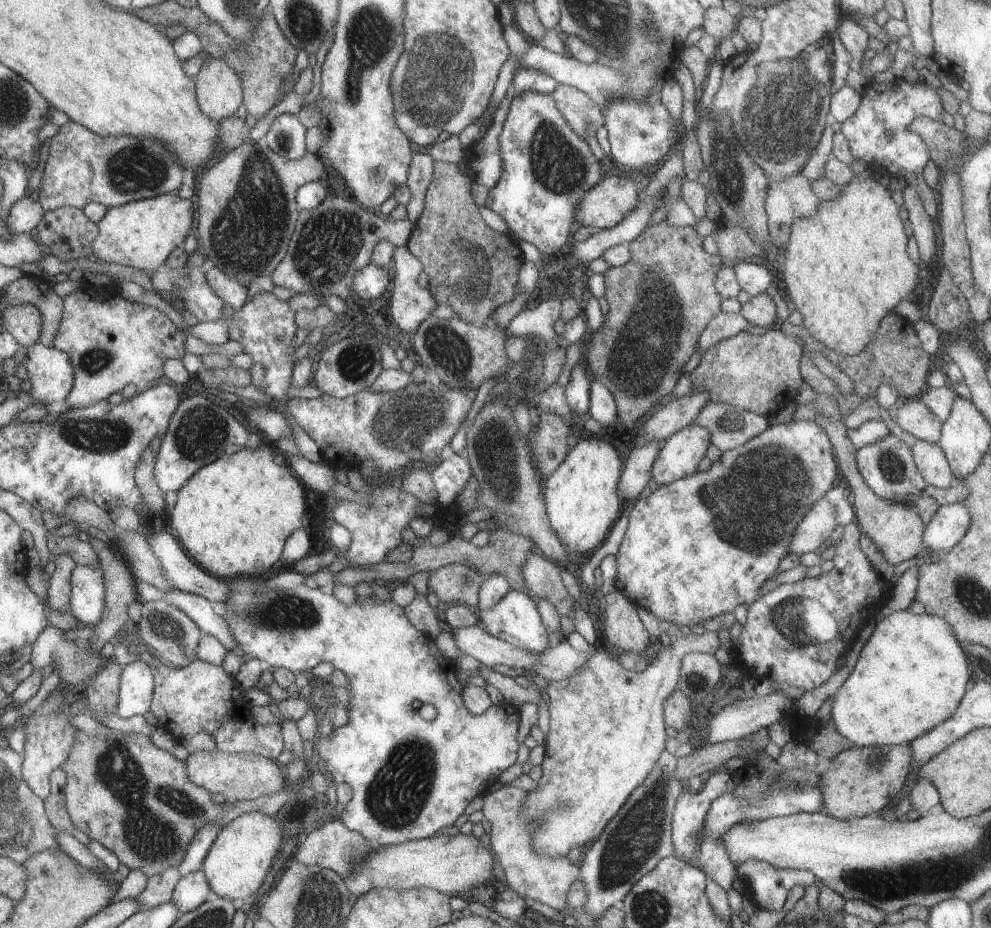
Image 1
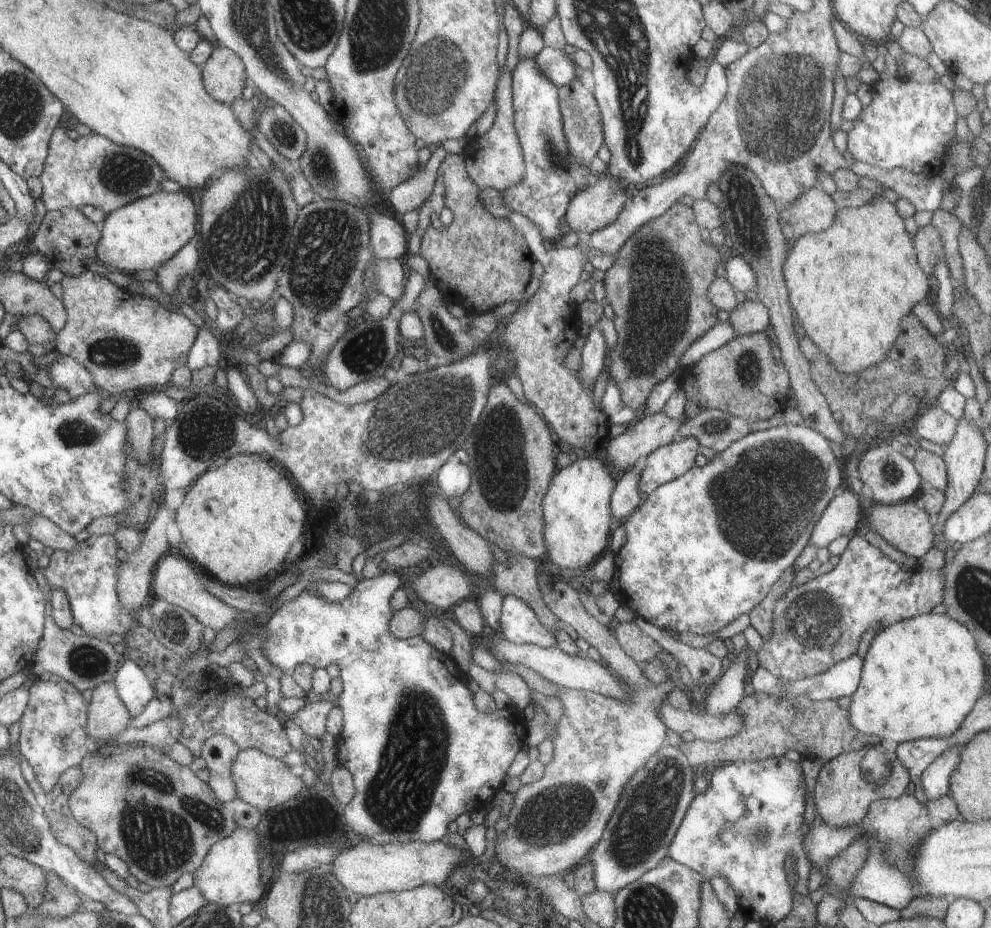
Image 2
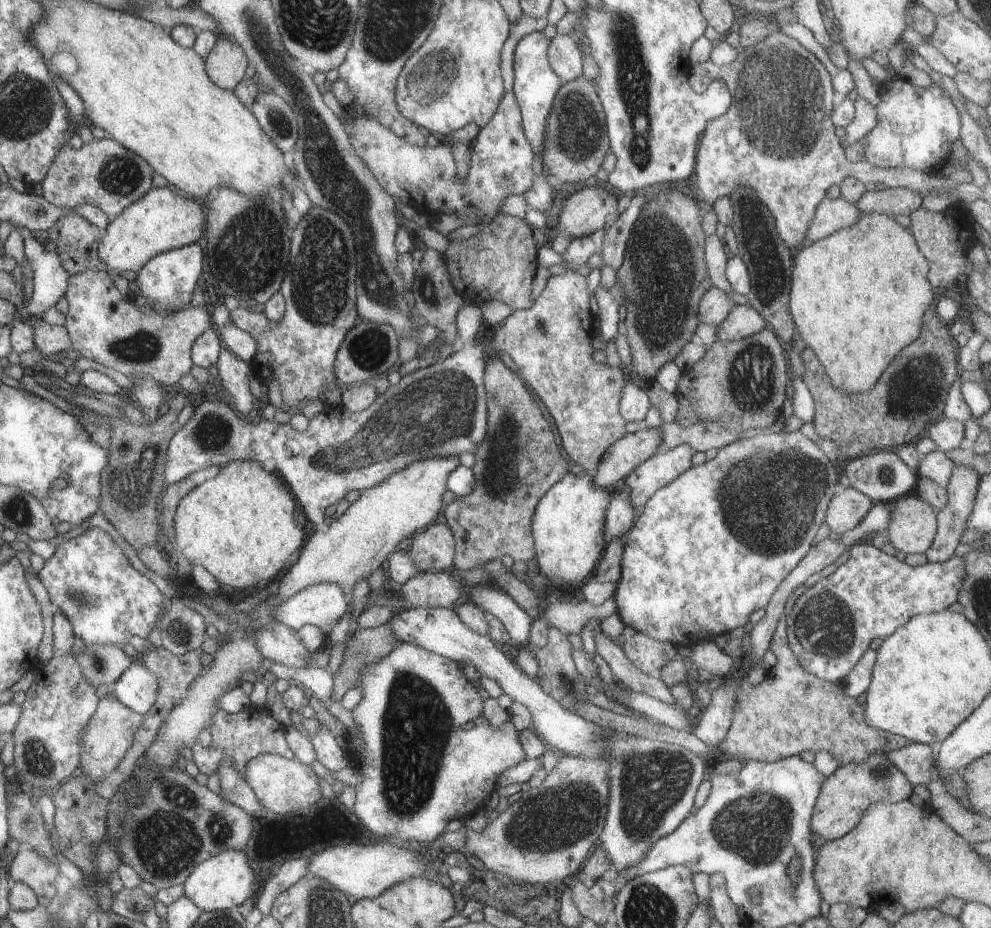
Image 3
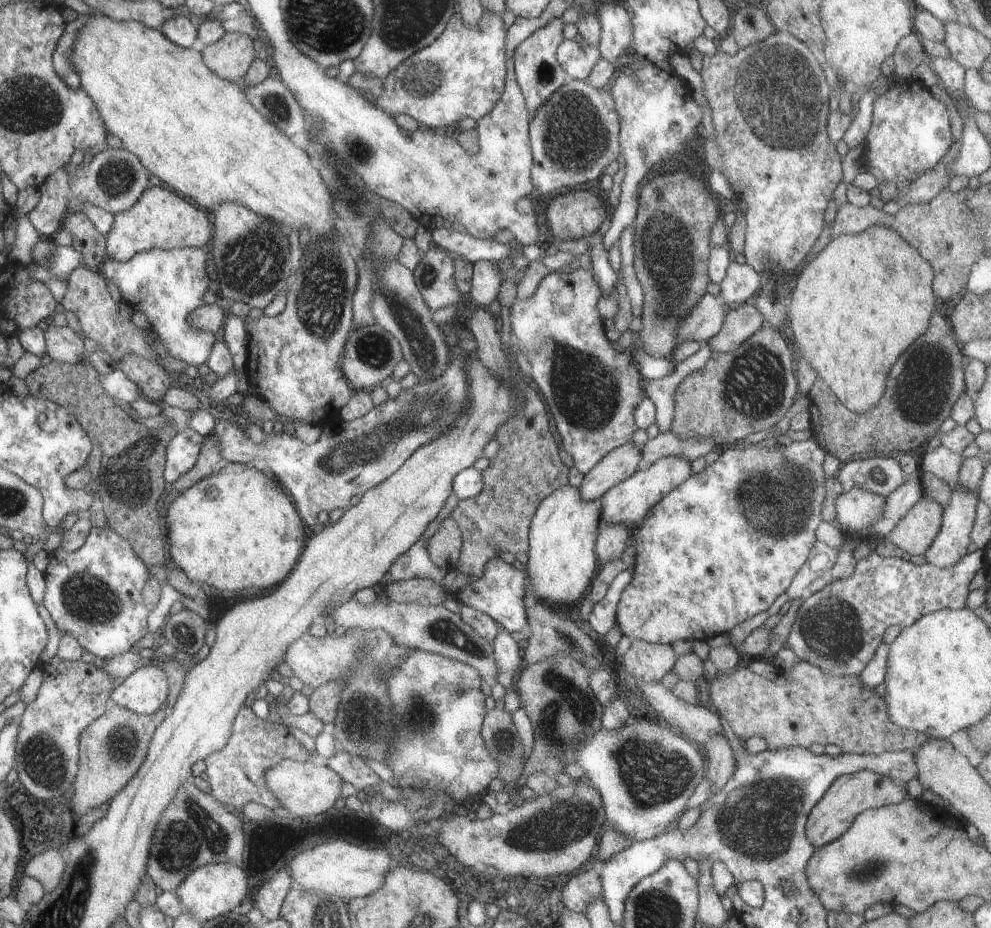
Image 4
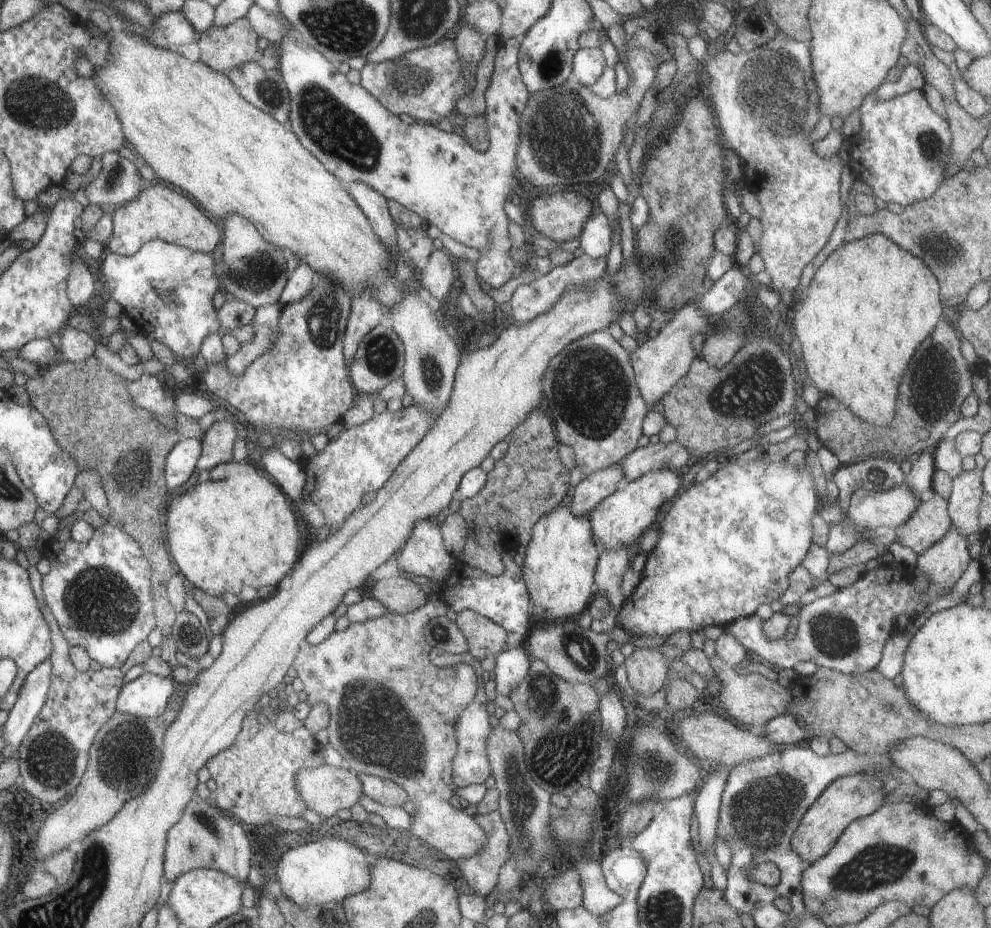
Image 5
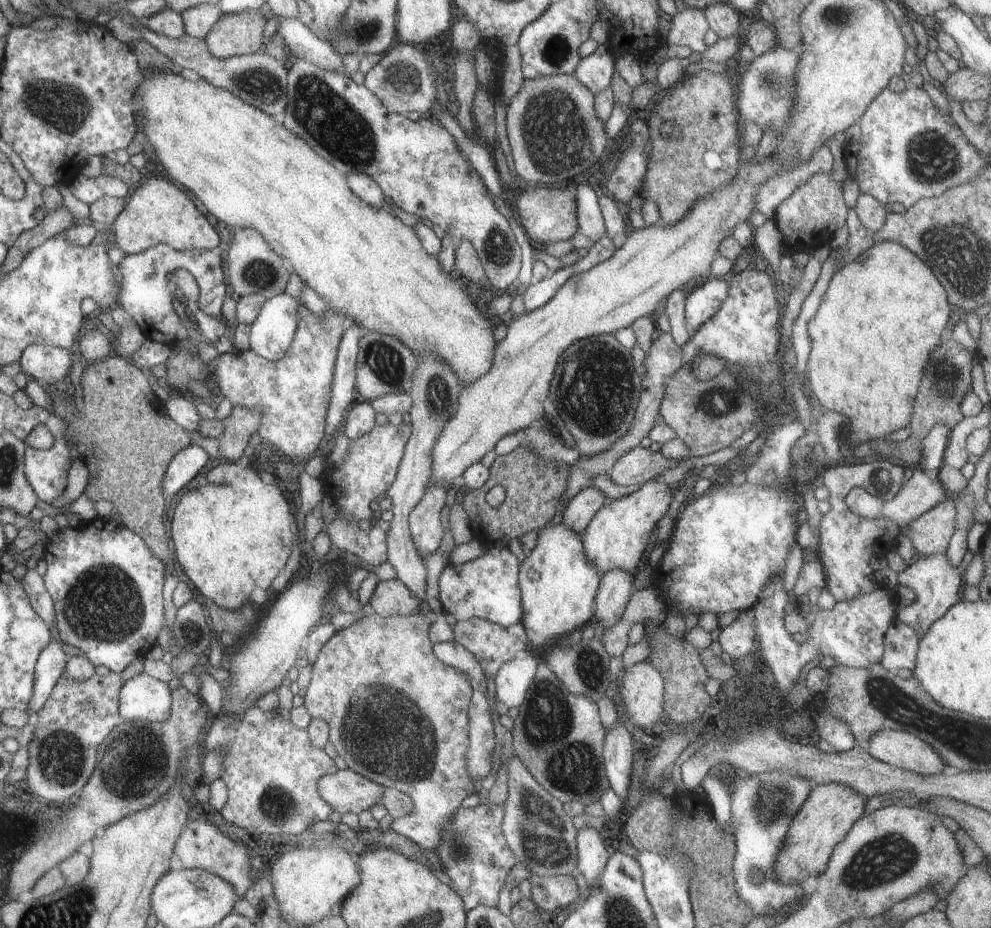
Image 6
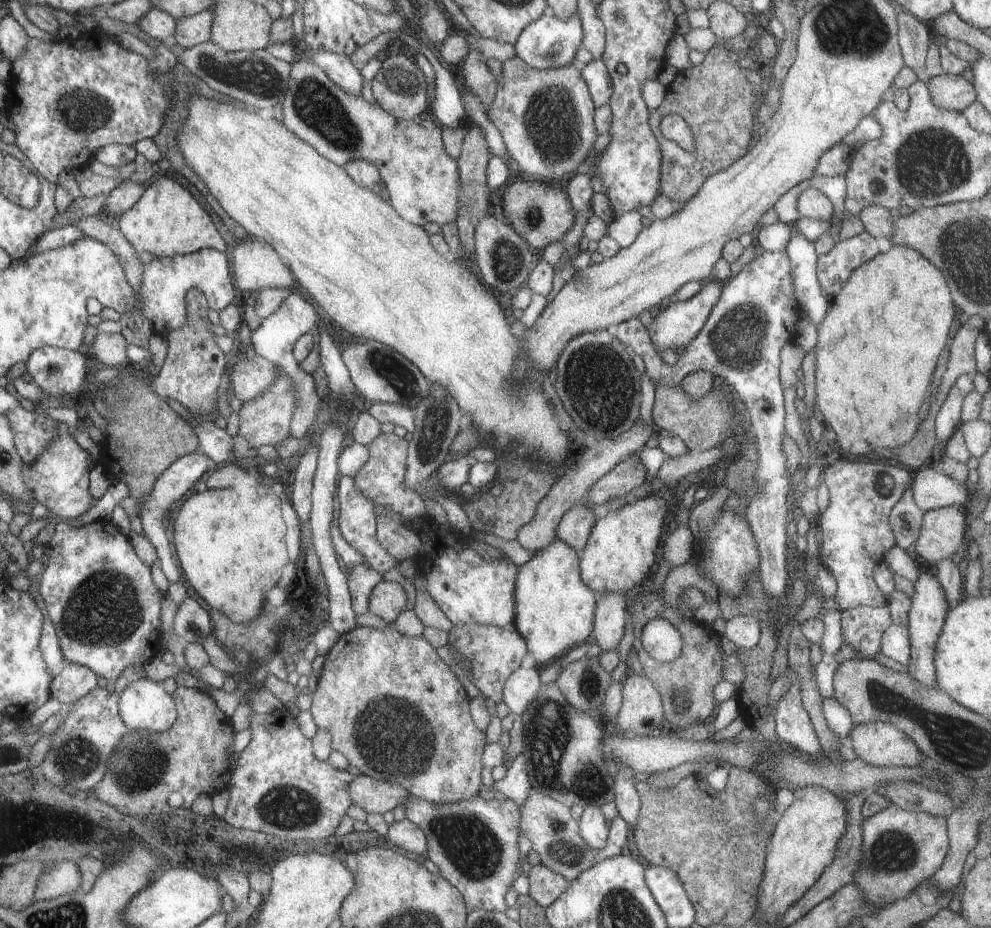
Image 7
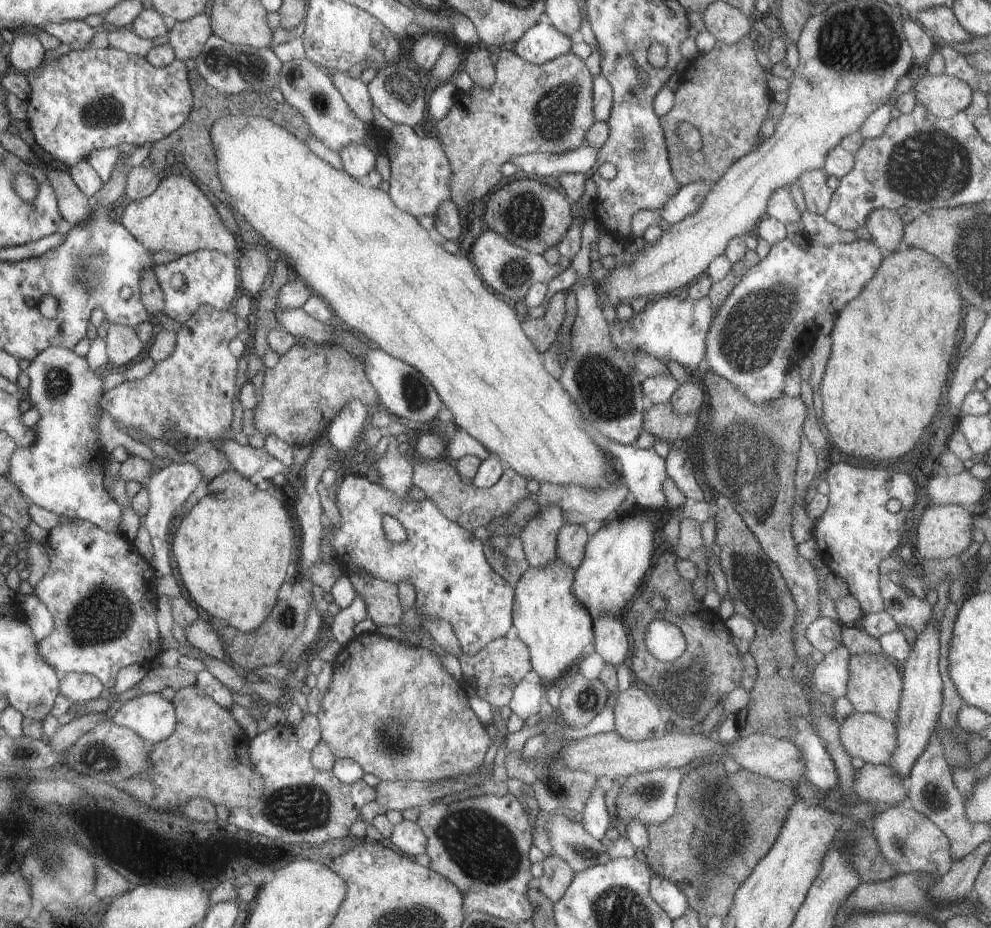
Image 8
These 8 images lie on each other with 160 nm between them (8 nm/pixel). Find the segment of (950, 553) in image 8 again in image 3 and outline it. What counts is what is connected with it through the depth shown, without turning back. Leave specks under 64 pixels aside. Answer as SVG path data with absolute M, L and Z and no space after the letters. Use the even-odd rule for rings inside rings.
M915 494L900 497L892 504L890 520L886 534L897 551L909 556L930 549L937 532L937 518L924 500Z

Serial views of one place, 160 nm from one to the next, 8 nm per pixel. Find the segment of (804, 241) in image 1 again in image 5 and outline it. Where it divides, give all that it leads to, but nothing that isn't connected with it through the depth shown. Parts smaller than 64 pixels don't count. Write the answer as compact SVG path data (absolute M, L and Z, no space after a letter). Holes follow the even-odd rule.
M870 234L869 236L864 236L861 240L852 239L850 241L844 241L838 249L834 250L822 263L819 270L816 271L805 293L796 301L792 302L791 307L797 306L797 303L801 303L801 305L797 311L790 312L790 315L787 317L792 331L802 346L800 368L806 368L808 378L814 382L813 386L816 386L820 390L821 395L832 396L835 400L844 404L852 414L858 416L862 421L868 422L870 425L884 426L887 428L888 424L892 422L894 414L896 414L898 386L902 382L902 376L904 376L904 370L908 368L910 358L916 352L916 346L920 346L922 340L926 340L928 336L931 336L932 332L942 322L941 315L944 308L941 302L942 293L941 289L938 288L938 282L936 282L934 274L924 266L924 262L920 258L903 250L886 236L882 234Z

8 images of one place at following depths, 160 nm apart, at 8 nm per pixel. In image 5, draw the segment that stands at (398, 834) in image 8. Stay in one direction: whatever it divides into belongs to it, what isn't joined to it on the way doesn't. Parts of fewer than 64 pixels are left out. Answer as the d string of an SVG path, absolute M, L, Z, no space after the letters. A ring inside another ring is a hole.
M434 592L428 599L427 604L422 605L419 609L414 609L410 613L397 615L394 613L386 613L382 616L370 619L361 623L350 623L350 625L342 631L334 631L327 635L324 642L318 644L305 644L305 649L299 658L296 666L297 674L300 680L305 683L305 691L308 694L307 703L311 706L326 705L330 720L328 724L328 739L329 743L336 749L344 759L344 766L353 774L368 774L369 776L376 776L382 780L390 780L396 782L398 786L402 786L407 796L411 799L412 804L416 806L416 812L411 815L412 824L410 824L410 834L412 838L417 841L424 840L426 844L430 844L435 851L440 851L442 854L448 856L452 862L464 860L482 852L484 844L488 842L484 828L476 822L474 816L468 816L464 810L456 810L450 803L450 799L455 796L454 790L457 786L453 780L452 758L456 756L456 720L462 716L462 712L466 710L469 704L474 700L478 693L478 672L473 666L468 663L460 663L452 665L451 667L437 667L431 661L430 654L433 649L427 642L425 637L425 629L433 618L446 617L448 604Z

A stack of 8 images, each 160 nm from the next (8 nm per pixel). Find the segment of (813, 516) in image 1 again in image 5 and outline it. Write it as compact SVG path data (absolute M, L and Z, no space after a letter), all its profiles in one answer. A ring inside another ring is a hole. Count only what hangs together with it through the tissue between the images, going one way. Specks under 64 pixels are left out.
M903 483L888 490L856 490L845 512L848 520L860 528L892 527L897 530L908 522L920 504Z

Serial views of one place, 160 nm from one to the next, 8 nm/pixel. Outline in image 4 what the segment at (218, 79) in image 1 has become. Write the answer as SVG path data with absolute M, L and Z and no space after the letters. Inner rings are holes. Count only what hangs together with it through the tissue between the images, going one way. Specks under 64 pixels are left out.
M226 32L221 40L200 49L203 62L219 78L238 83L256 58L256 50L249 36Z

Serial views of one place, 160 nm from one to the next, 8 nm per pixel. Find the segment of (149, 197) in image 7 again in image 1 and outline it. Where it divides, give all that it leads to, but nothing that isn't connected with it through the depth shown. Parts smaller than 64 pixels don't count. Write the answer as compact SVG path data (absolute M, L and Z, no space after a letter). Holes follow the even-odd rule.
M167 192L156 198L132 201L110 207L97 222L98 236L92 241L92 261L114 262L122 267L138 268L154 273L162 268L174 248L192 236L194 230L193 199L182 200L177 194Z

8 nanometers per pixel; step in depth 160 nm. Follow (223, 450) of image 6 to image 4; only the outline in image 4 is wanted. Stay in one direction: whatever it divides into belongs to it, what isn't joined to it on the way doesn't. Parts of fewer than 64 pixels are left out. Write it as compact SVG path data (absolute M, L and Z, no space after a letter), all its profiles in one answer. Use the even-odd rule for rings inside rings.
M210 435L210 438L206 438L206 442L202 444L202 450L194 467L185 474L182 474L172 484L172 488L176 488L178 494L180 494L200 482L200 480L220 472L228 464L220 456L220 444L218 444L218 440L212 438L212 435Z

